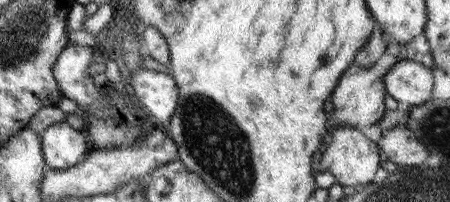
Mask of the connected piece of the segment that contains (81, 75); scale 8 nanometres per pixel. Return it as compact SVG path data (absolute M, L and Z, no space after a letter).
M70 42L52 67L60 92L98 117L118 117L112 98L106 98L88 74L93 59L92 46Z

